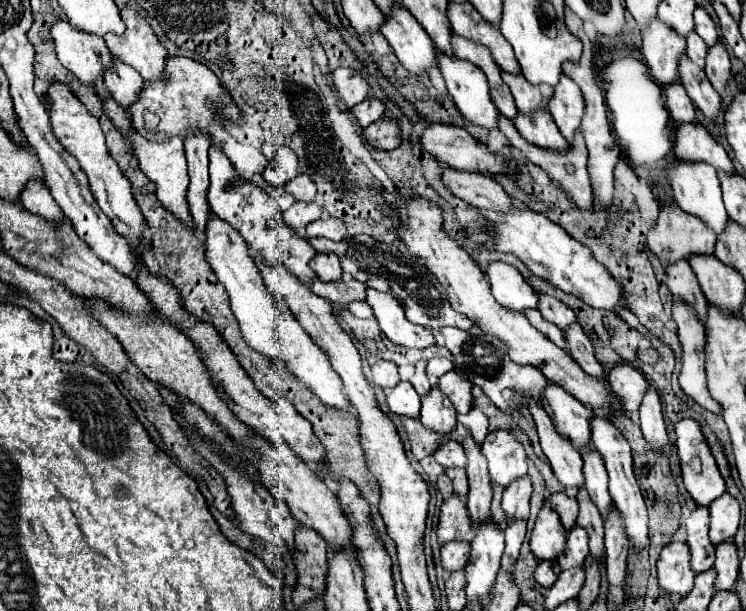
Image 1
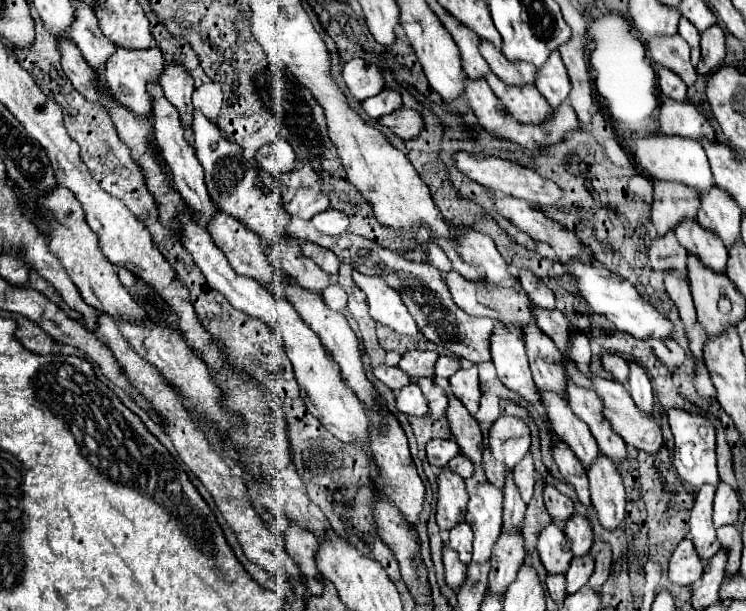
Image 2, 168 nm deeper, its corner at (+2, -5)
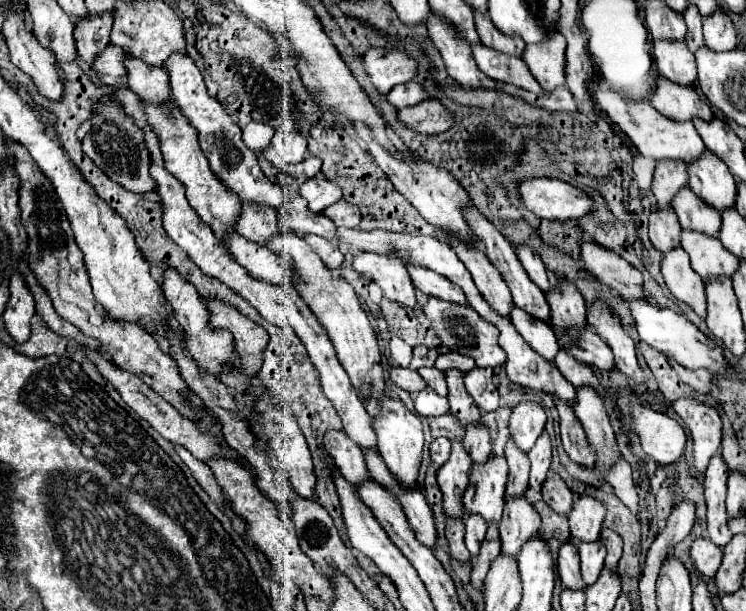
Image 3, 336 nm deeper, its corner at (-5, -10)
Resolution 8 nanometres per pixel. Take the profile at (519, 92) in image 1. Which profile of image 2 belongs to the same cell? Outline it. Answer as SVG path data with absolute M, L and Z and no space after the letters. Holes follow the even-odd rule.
M481 40L479 50L483 54L483 58L487 60L489 68L507 84L531 84L535 82L535 66L531 66L529 62L507 62L507 58L503 58L501 50L495 50L495 46L487 44L485 40Z

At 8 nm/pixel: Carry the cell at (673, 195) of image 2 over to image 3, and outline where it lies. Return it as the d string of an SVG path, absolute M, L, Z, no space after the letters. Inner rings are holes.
M662 161L656 163L656 173L652 181L652 193L656 197L656 203L660 209L672 203L676 193L680 193L684 187L688 187L688 171L682 163L670 163Z

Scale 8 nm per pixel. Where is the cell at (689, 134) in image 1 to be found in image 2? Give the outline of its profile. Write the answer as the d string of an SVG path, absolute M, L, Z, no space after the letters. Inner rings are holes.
M663 98L659 104L659 124L661 132L675 134L683 138L715 138L709 120L691 102L675 102L673 98Z

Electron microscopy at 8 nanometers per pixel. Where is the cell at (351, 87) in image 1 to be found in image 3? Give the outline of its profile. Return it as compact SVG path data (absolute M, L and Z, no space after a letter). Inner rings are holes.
M370 49L362 61L372 85L380 95L386 95L400 83L408 83L416 73L416 63L402 51L394 49Z

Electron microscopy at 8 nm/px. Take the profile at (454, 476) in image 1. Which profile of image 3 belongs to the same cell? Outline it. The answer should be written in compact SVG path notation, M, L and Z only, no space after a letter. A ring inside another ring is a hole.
M478 423L478 427L466 427L466 435L462 439L464 449L472 457L474 465L486 463L490 459L490 433L484 427L484 423Z

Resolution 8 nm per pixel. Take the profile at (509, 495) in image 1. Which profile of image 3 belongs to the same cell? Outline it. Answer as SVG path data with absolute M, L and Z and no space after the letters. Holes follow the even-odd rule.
M546 431L538 437L538 443L530 449L528 459L530 459L530 463L532 463L532 469L530 469L530 489L540 491L542 483L544 483L546 477L548 477L550 459L552 459L550 435L548 435Z

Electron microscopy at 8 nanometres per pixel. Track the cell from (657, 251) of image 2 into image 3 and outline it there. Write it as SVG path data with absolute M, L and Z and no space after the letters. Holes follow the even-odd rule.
M652 207L648 235L650 235L654 249L660 251L662 255L680 247L682 227L680 227L678 217L674 215L672 207L666 207L666 211L658 211L658 207Z

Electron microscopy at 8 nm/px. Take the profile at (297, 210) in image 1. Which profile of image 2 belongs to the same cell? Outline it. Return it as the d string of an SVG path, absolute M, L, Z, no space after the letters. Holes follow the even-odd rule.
M317 188L297 190L293 200L287 202L285 208L287 208L287 212L291 216L299 216L303 220L311 220L315 214L319 214L319 212L329 208L329 198Z

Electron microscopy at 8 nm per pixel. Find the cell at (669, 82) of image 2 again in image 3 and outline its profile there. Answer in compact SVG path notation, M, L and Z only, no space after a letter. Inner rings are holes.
M658 41L652 49L654 63L662 77L678 85L692 85L696 81L696 61L686 43Z

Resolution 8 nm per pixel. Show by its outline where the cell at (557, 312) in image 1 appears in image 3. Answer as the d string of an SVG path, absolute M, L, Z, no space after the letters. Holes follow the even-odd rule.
M516 247L516 255L522 263L522 267L526 269L528 277L544 291L544 293L550 293L552 285L548 281L548 273L546 273L546 267L542 263L542 259L538 257L538 253L530 247Z

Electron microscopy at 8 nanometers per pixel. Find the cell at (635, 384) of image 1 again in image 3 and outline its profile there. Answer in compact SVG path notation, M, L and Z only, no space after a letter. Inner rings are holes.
M590 327L590 331L586 331L586 339L582 339L582 347L578 347L578 359L586 361L598 369L606 369L606 371L616 369L612 349L598 337L594 327Z

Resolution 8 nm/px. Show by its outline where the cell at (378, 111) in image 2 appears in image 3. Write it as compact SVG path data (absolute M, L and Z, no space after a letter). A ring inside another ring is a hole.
M408 81L408 83L402 83L398 87L394 87L388 95L386 95L386 101L394 107L394 109L404 109L404 107L414 107L418 105L420 101L424 99L424 91L422 91L422 85L418 81Z

